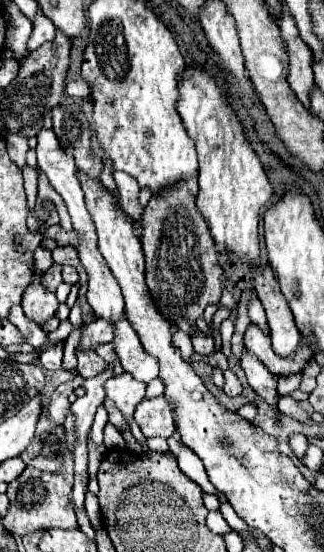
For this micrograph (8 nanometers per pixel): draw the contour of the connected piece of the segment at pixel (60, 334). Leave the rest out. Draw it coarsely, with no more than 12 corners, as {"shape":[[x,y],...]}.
{"shape":[[63,320],[55,332],[47,334],[47,344],[65,340],[73,324]]}

